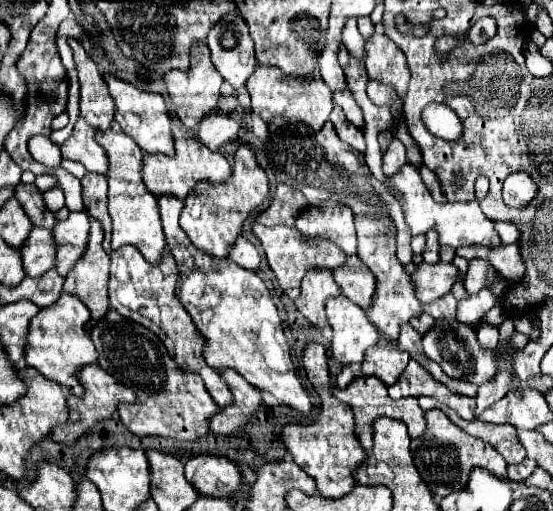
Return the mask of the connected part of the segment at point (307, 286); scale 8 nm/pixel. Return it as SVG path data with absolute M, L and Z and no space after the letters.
M310 269L300 285L300 295L296 297L298 311L314 325L314 327L326 327L326 315L324 315L324 303L328 297L340 295L340 289L336 281L332 279L332 273L328 269Z

